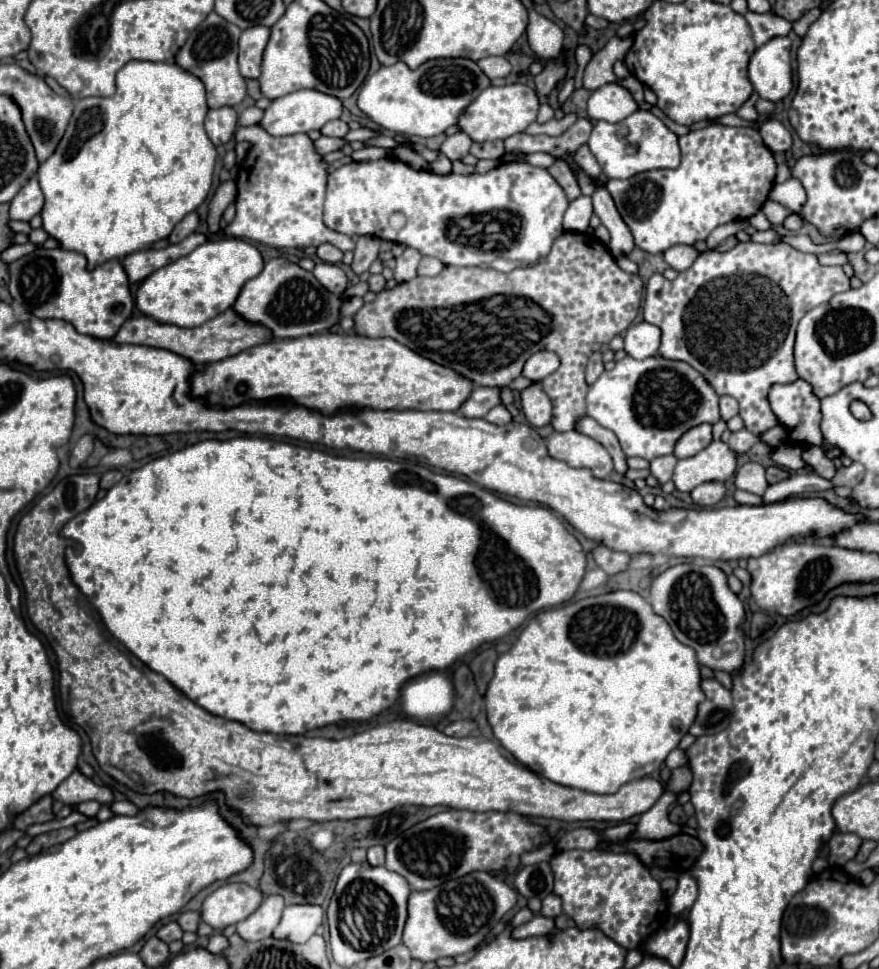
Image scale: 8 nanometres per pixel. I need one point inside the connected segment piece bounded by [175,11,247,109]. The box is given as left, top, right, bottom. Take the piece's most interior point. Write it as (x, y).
(211, 51)

